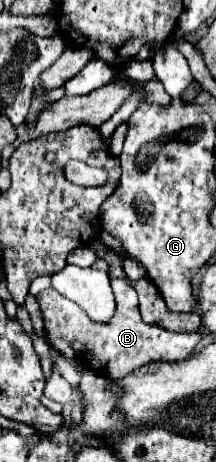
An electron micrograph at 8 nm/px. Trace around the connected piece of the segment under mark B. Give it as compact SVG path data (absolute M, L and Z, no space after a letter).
M115 279L111 285L117 299L117 313L107 325L95 325L83 313L83 309L79 309L79 305L59 295L53 287L37 295L45 337L55 351L81 363L83 369L91 369L107 377L123 377L123 373L131 373L149 361L181 361L193 353L199 341L199 333L167 333L167 329L145 325L139 313L137 291L129 285L129 281Z

